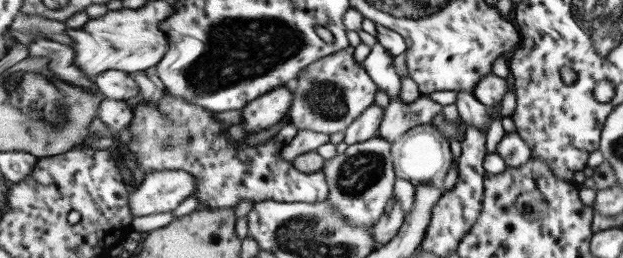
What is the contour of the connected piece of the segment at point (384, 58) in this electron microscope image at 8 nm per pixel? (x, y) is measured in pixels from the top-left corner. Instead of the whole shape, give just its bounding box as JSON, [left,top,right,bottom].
[363,40,402,97]

